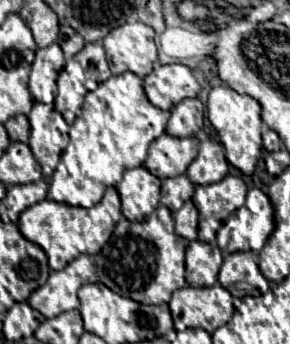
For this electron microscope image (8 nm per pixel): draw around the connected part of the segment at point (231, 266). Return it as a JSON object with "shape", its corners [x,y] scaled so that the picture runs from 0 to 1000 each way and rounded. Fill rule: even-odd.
{"shape":[[[810,733],[810,738],[790,738],[755,785],[755,826],[769,837],[783,837],[790,849],[817,831],[803,826],[824,826],[824,820],[852,820],[866,831],[852,837],[879,837],[893,843],[893,855],[921,855],[928,843],[928,820],[921,808],[900,797],[893,785],[893,744],[879,733]]]}

